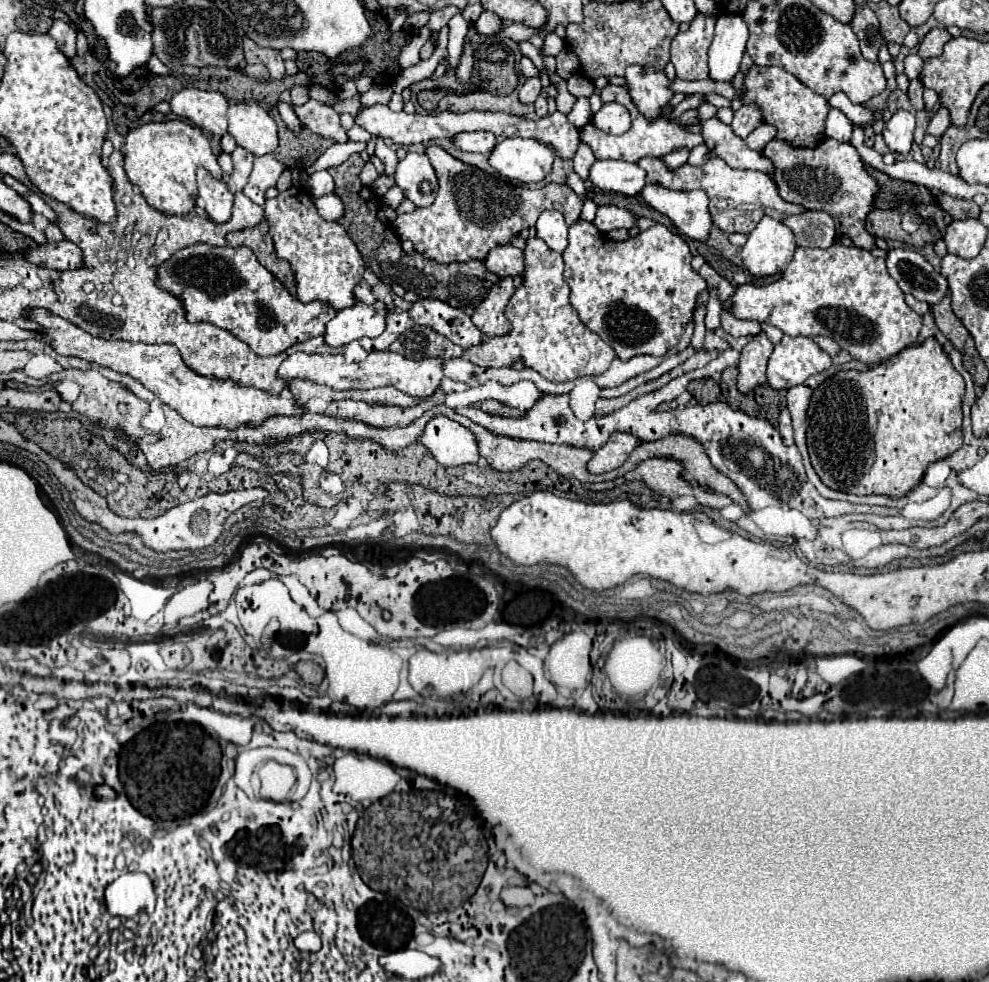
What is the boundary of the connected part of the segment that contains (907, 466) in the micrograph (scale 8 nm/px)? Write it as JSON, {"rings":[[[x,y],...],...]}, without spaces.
{"rings":[[[935,337],[907,347],[867,371],[839,371],[813,391],[811,407],[807,409],[807,445],[813,469],[827,487],[837,491],[901,497],[921,483],[929,463],[949,457],[963,445],[963,395],[963,377]]]}

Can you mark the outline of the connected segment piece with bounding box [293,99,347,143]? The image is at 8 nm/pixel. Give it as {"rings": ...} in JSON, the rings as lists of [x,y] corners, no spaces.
{"rings":[[[309,99],[305,105],[293,107],[293,109],[295,109],[295,115],[301,119],[301,123],[307,129],[311,129],[313,133],[323,135],[323,137],[331,137],[337,143],[347,141],[347,135],[339,125],[339,115],[331,105]]]}

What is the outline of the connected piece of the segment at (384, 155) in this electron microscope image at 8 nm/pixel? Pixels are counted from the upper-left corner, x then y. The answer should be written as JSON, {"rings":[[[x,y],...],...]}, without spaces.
{"rings":[[[377,137],[377,149],[375,149],[375,155],[383,161],[383,165],[385,165],[385,173],[383,175],[393,175],[395,173],[395,167],[397,167],[397,155],[395,155],[395,151],[393,149],[389,149],[385,143],[383,143],[383,139],[381,137]]]}

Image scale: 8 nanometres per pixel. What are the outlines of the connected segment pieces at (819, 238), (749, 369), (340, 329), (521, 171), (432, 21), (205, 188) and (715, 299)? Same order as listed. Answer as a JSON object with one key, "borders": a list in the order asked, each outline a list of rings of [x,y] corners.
{"borders":[[[[803,211],[785,219],[801,247],[829,247],[835,243],[835,221],[825,211]]],[[[761,331],[751,337],[751,341],[741,349],[741,361],[739,361],[739,389],[743,393],[749,393],[757,385],[765,383],[765,371],[767,361],[773,353],[773,343],[767,339],[767,335]]],[[[357,301],[353,307],[337,311],[327,323],[325,343],[341,347],[361,337],[379,337],[387,327],[387,313],[389,309],[383,301],[375,301],[373,305]]],[[[501,139],[489,155],[489,163],[507,179],[539,183],[553,169],[555,149],[535,139]]],[[[445,7],[445,9],[441,9],[441,11],[435,11],[435,13],[429,17],[427,27],[429,27],[431,31],[441,31],[441,29],[447,25],[447,21],[449,21],[453,15],[457,15],[459,11],[461,11],[459,7]]],[[[199,167],[197,185],[199,185],[199,197],[205,201],[207,215],[215,219],[215,223],[225,223],[231,217],[233,209],[233,193],[229,191],[227,183],[223,179],[211,177],[209,171]]],[[[713,287],[713,289],[709,289],[709,301],[707,301],[707,315],[705,315],[707,329],[717,329],[719,327],[719,317],[721,317],[719,291],[717,291],[717,287]]]]}

